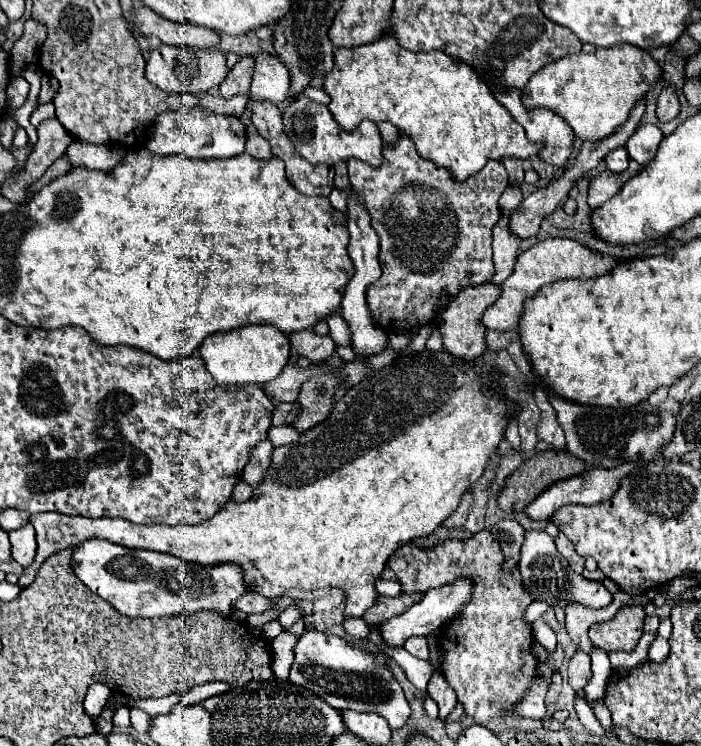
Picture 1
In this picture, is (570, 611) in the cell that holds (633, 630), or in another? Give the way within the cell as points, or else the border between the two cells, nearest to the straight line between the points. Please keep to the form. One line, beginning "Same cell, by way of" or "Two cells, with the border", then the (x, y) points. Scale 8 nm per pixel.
Two cells, with the border (594, 645), (588, 635), (589, 628), (592, 628), (593, 624), (612, 620), (617, 615), (617, 612), (626, 605), (641, 605), (644, 607)

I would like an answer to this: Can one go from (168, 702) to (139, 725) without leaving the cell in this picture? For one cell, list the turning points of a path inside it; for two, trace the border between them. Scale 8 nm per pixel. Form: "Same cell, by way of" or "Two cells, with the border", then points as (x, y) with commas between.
Two cells, with the border (131, 709), (134, 707), (142, 708), (143, 710), (145, 710), (145, 712), (148, 712), (149, 714), (151, 714), (151, 716), (154, 717)

